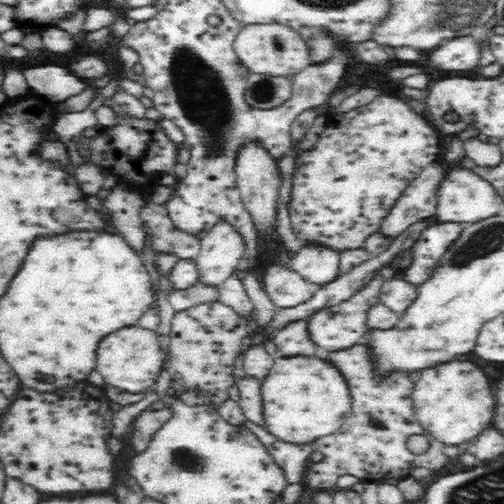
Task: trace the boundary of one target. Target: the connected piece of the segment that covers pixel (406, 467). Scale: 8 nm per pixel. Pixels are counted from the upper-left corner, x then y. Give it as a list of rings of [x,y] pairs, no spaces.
[[[357,345],[348,350],[338,350],[338,352],[326,352],[324,362],[334,366],[344,382],[348,385],[348,392],[351,398],[351,413],[343,419],[342,426],[328,438],[319,438],[316,441],[318,450],[322,452],[324,458],[319,463],[314,463],[307,474],[307,484],[320,490],[333,490],[340,476],[352,474],[363,480],[371,479],[378,482],[385,482],[389,478],[400,480],[408,476],[414,468],[440,468],[448,460],[442,453],[443,446],[440,441],[428,436],[428,450],[422,454],[414,454],[407,445],[408,439],[416,434],[427,435],[424,429],[420,428],[418,421],[413,417],[411,393],[414,386],[412,376],[394,376],[384,384],[376,384],[372,380],[372,373],[369,372],[368,357],[365,356],[364,345]]]

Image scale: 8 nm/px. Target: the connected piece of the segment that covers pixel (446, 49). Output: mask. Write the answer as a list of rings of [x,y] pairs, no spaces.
[[[456,38],[451,41],[444,40],[444,46],[436,48],[426,66],[432,72],[464,72],[476,68],[481,54],[478,45],[470,38]]]

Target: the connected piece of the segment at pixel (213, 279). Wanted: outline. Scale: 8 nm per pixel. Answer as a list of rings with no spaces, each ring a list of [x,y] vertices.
[[[216,225],[215,229],[201,239],[199,255],[193,261],[198,273],[198,283],[217,290],[229,276],[236,274],[234,268],[238,266],[243,252],[244,245],[242,245],[240,235],[230,225]]]

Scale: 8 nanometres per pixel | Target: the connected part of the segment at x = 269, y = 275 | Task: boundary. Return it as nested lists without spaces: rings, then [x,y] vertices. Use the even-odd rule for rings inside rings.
[[[276,264],[268,268],[262,278],[262,289],[278,310],[296,308],[299,304],[308,302],[313,295],[310,288],[312,284],[302,276]]]

